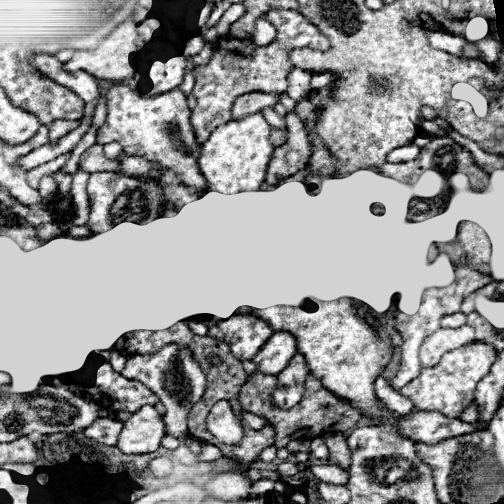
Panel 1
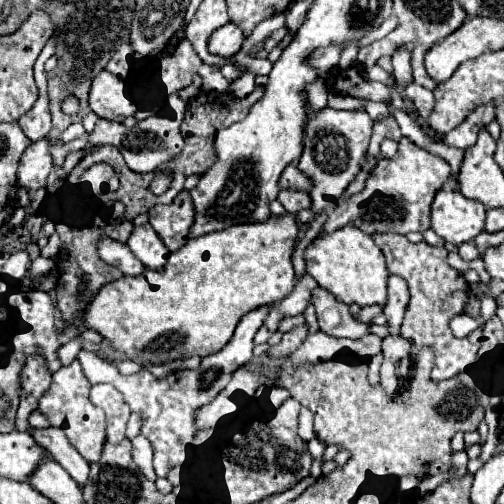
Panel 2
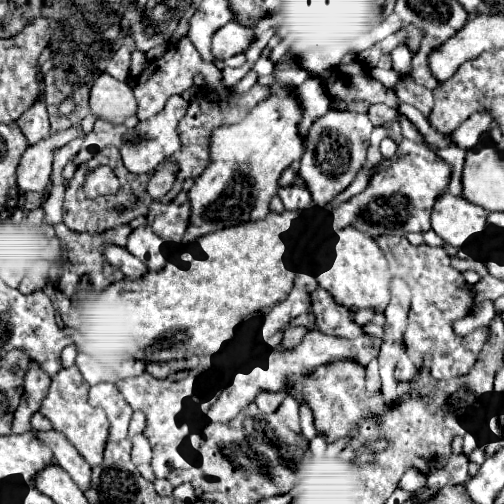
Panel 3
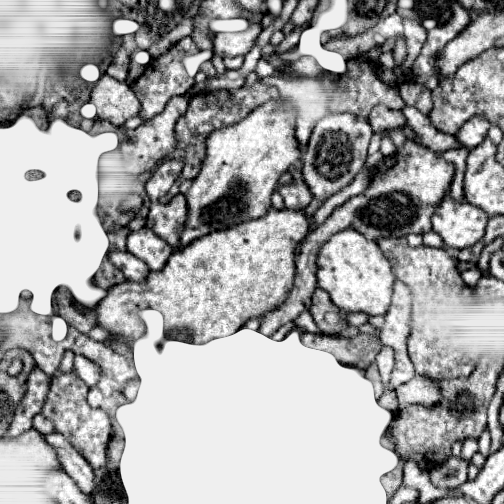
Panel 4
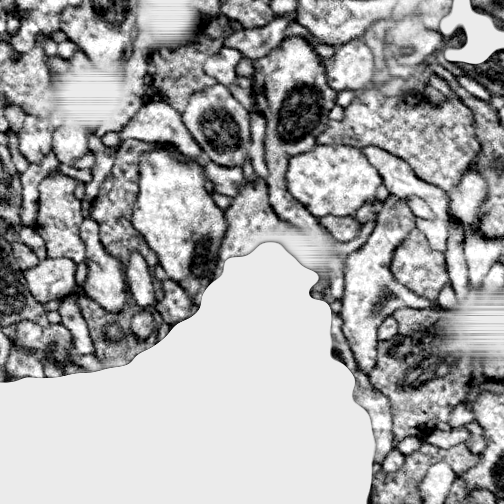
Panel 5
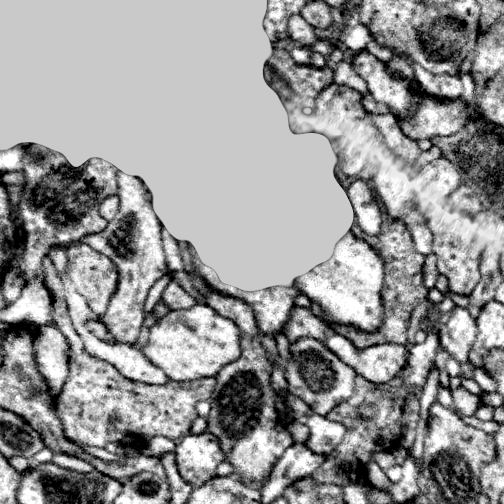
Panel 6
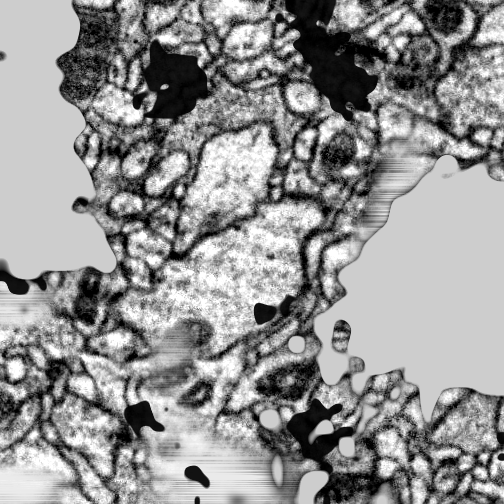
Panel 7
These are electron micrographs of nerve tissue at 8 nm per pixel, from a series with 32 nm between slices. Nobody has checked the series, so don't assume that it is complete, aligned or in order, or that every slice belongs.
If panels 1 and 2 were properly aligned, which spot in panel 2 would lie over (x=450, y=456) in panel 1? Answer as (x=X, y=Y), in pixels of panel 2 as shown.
(x=1, y=385)

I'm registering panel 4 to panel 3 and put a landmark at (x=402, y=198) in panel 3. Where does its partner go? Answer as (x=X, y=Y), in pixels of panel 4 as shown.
(x=402, y=198)

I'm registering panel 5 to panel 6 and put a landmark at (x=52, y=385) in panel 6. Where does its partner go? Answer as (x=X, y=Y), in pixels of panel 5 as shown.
(x=481, y=168)

